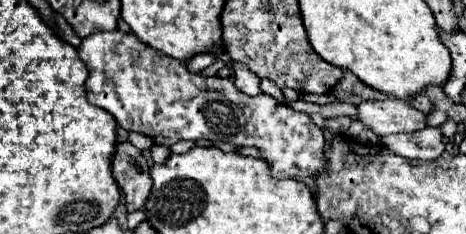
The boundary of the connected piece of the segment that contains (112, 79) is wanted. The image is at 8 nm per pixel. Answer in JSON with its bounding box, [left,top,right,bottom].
[78,32,328,178]

